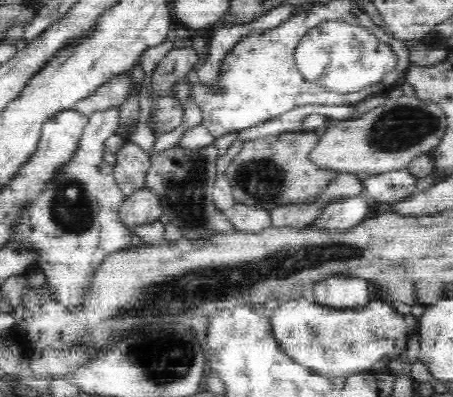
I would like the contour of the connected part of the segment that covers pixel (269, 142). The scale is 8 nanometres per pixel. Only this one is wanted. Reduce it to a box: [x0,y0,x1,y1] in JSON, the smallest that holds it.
[224,131,335,211]

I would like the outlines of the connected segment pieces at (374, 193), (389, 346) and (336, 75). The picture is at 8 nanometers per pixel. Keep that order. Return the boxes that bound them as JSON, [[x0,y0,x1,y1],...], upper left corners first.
[[360,169,416,206],[266,299,416,377],[294,21,396,92]]

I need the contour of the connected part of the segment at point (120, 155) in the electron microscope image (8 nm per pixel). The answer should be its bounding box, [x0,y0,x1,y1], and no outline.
[113,139,151,196]

